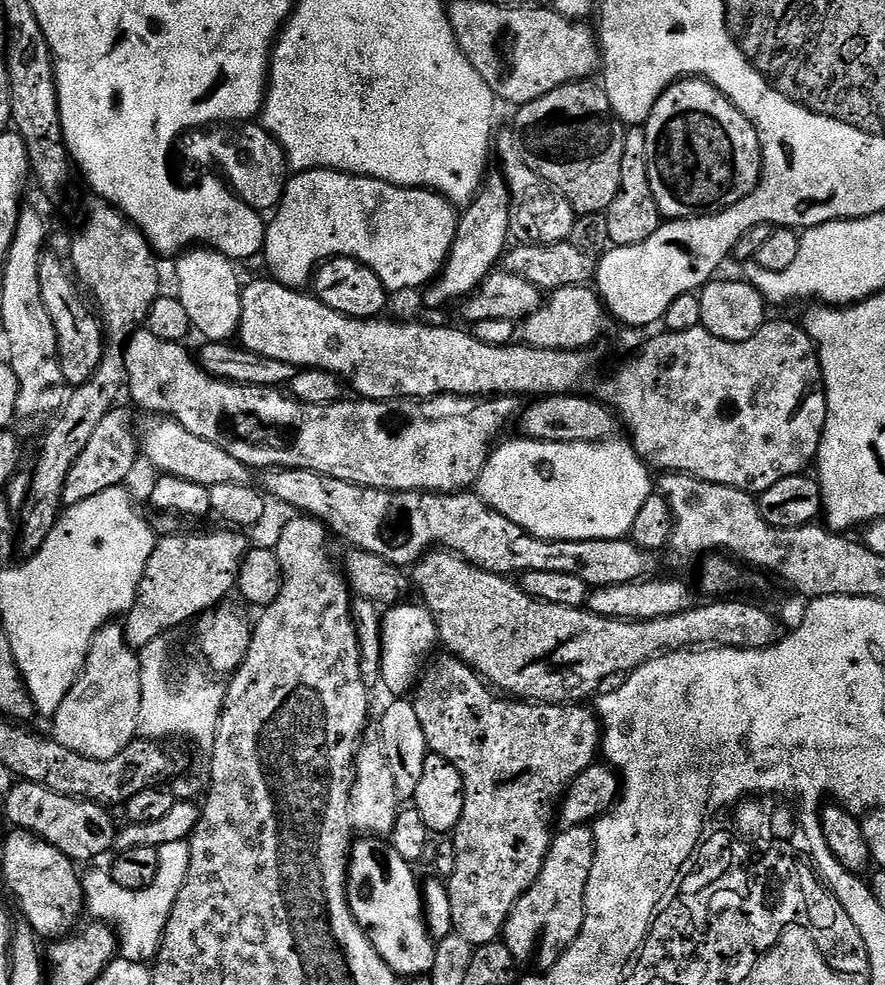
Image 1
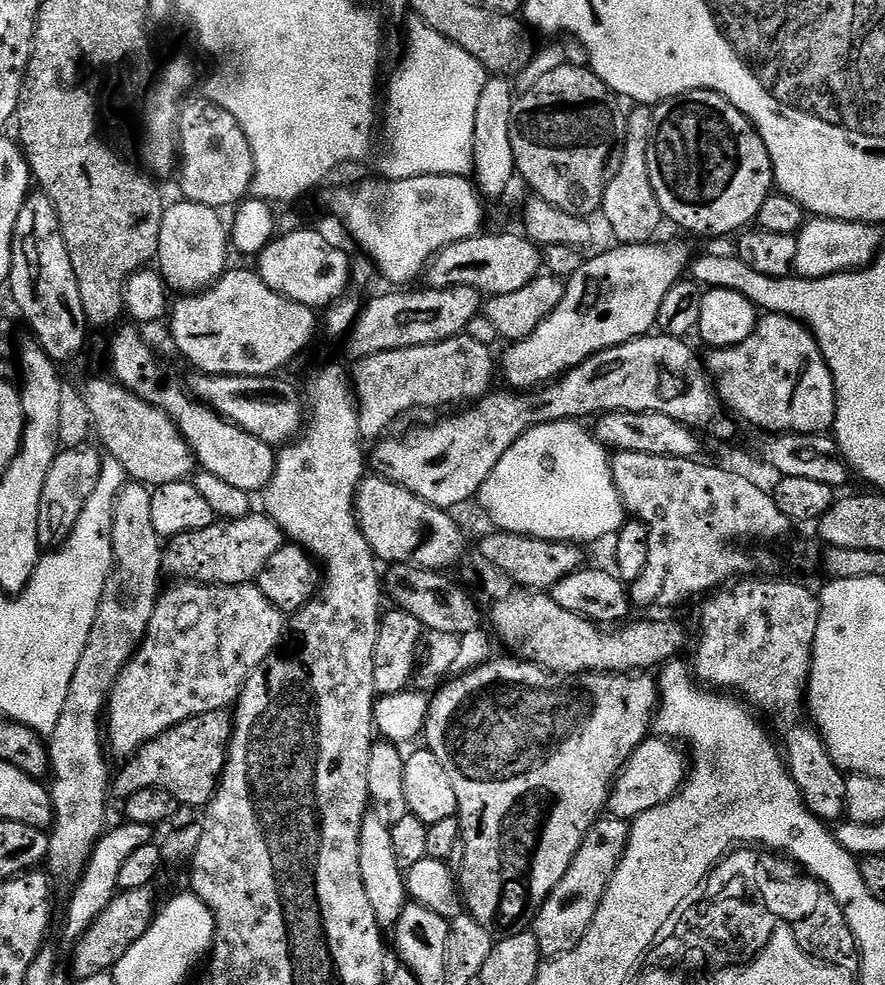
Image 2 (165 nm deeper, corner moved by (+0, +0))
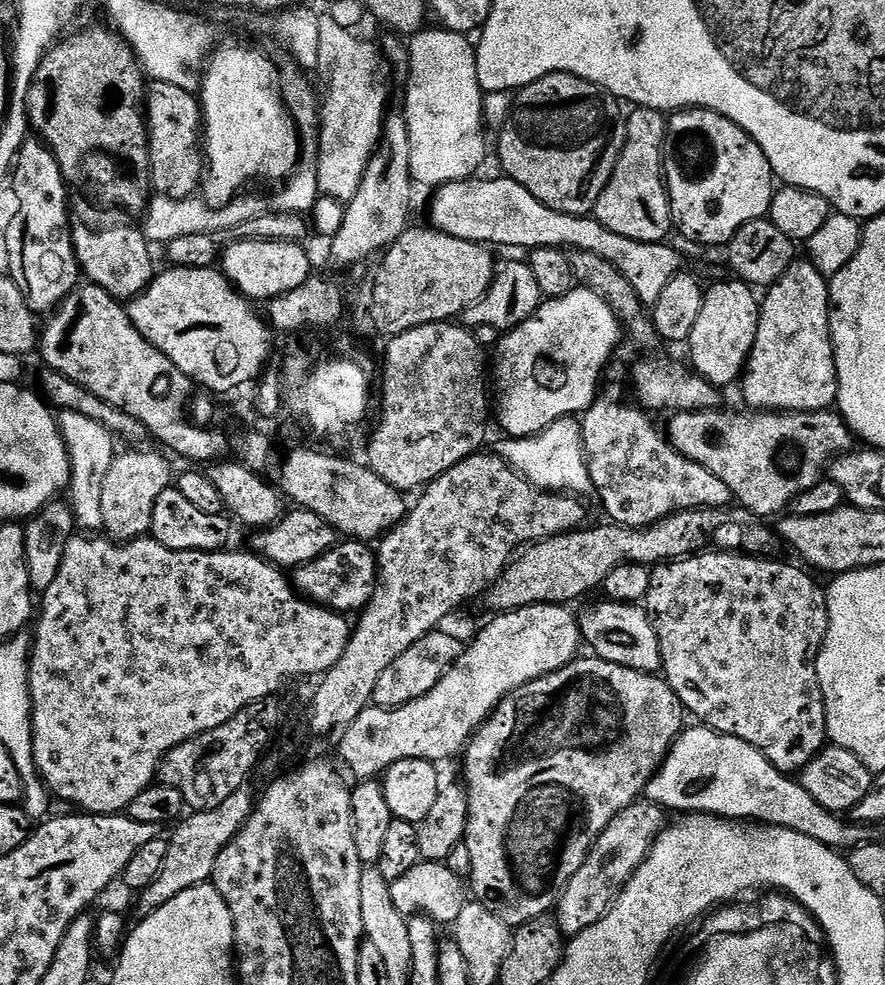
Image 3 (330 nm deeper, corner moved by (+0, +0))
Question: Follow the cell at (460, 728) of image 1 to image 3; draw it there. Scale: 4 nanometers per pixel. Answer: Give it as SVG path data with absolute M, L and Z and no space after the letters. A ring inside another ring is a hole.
M577 658L572 663L560 668L557 672L546 674L529 684L523 684L518 690L504 697L504 701L493 710L491 716L476 729L475 736L468 742L462 753L464 760L464 776L468 779L468 829L464 842L470 850L470 892L473 897L498 922L513 930L521 928L526 922L536 920L540 916L549 915L555 909L564 888L578 874L582 862L586 862L592 844L600 837L600 832L610 826L610 822L626 806L637 803L645 795L652 776L660 768L664 757L672 749L672 743L685 727L686 709L681 704L678 694L668 685L667 680L650 672L639 672L626 666L618 666L614 662L606 662L599 658L583 660Z

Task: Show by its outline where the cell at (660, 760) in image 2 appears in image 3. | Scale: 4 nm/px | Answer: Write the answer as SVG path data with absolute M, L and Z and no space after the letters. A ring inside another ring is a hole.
M688 726L681 731L659 770L653 774L646 789L651 803L669 813L707 814L733 822L759 822L764 826L794 830L837 850L851 850L865 843L863 827L849 822L843 815L827 812L814 802L799 779L778 771L750 742L742 742L742 738L727 736L707 726L695 727Z

